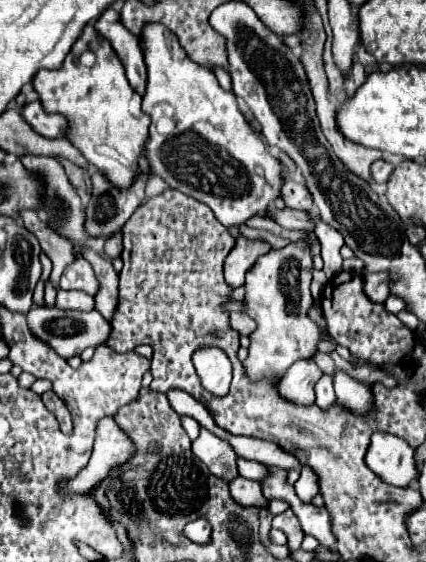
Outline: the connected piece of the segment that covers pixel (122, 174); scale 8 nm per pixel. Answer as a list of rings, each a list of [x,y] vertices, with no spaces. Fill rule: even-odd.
[[[88,23],[84,27],[80,41],[76,41],[72,53],[68,53],[60,69],[40,71],[32,83],[46,111],[64,113],[68,117],[68,139],[74,141],[88,163],[100,169],[112,181],[112,185],[132,185],[132,179],[140,167],[138,159],[142,157],[144,143],[148,139],[150,117],[142,113],[142,97],[130,87],[124,75],[124,67],[112,45],[94,29],[94,25]],[[86,49],[96,53],[94,67],[84,67],[78,61],[80,53]]]

